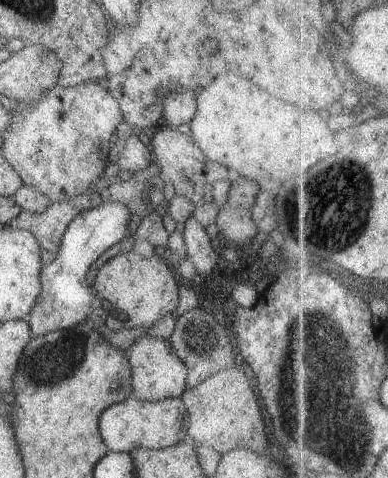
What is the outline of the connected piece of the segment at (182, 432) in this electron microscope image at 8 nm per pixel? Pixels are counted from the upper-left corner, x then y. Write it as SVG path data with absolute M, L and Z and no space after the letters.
M128 396L109 405L98 417L100 437L113 452L129 452L136 448L159 450L187 440L188 414L181 398L164 398L156 402Z

